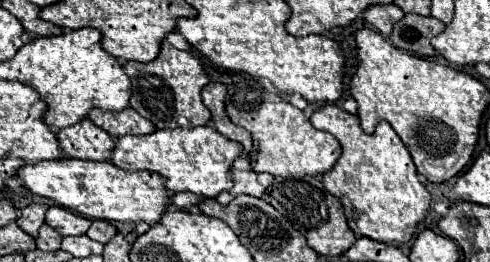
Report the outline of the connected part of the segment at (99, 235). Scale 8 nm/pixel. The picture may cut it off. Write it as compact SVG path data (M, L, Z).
M95 220L95 222L91 222L91 228L87 230L87 236L89 236L91 240L101 242L101 244L107 244L115 234L117 234L115 226L109 224L109 222L105 222L105 220Z

